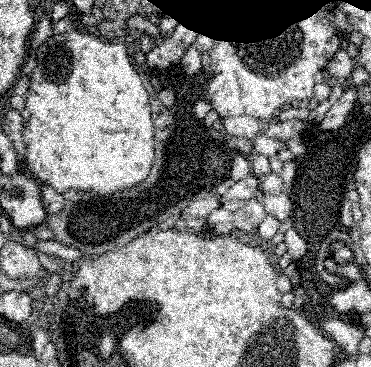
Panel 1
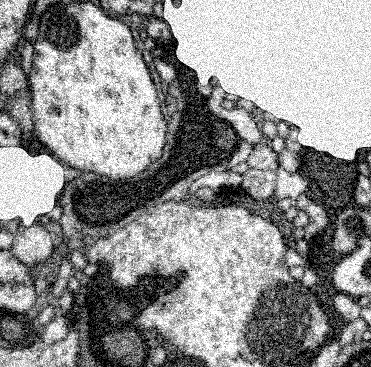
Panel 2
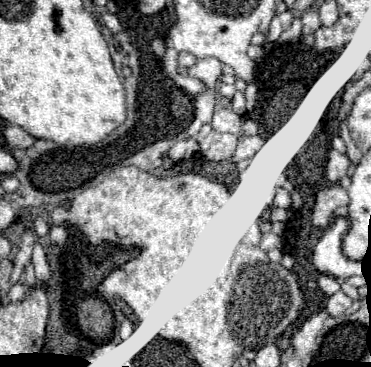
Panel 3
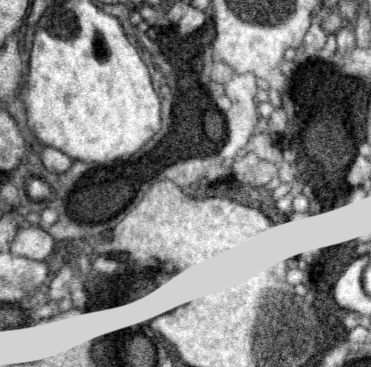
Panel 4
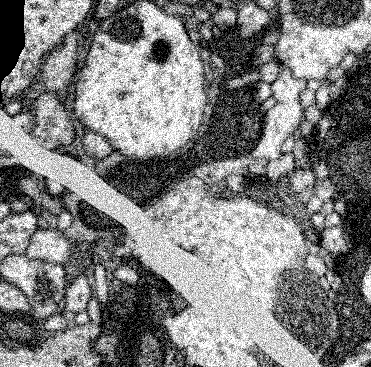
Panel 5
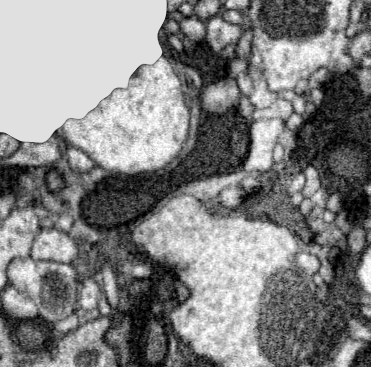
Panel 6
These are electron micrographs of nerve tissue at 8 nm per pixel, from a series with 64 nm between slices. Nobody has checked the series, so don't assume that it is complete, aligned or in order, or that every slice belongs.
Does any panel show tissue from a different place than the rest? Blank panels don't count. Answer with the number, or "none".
none

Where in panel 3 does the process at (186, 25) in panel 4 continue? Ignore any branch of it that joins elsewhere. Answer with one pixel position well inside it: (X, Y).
(154, 1)

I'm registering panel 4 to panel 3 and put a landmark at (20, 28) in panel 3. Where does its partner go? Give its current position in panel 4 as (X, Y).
(64, 47)

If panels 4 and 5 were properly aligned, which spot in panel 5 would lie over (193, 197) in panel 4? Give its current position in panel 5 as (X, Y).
(224, 194)

